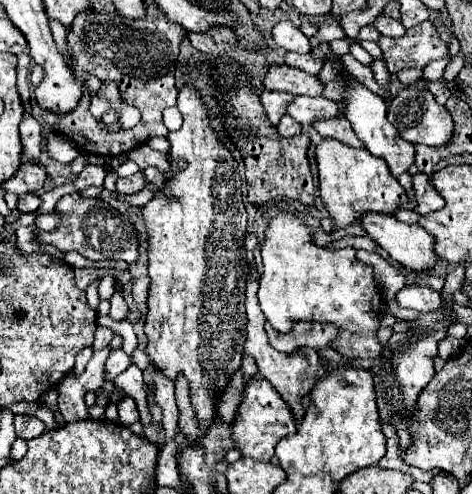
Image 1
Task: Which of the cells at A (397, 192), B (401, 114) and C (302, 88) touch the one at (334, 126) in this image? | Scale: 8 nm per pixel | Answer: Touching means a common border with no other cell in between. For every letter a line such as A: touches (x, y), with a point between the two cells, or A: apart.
A: touches (343, 142)
B: apart
C: apart

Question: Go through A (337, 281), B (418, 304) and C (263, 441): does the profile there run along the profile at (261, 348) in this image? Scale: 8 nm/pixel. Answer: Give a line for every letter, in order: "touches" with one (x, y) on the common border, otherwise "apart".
A: touches (257, 298)
B: apart
C: touches (280, 396)

